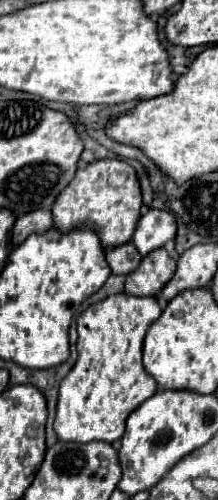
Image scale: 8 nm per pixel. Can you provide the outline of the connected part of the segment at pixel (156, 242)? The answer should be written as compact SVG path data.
M148 210L146 214L140 216L132 244L136 250L146 256L156 248L162 248L168 240L174 240L176 236L176 220L170 212L164 210Z

